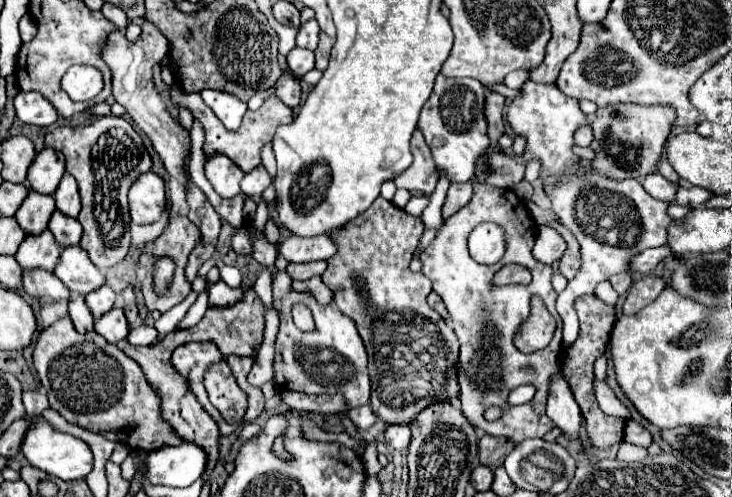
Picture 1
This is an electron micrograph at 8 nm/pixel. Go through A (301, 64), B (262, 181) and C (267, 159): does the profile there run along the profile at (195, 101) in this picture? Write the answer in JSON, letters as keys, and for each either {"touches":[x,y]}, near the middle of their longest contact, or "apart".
{"A":"apart","B":{"touches":[252,169]},"C":{"touches":[260,151]}}

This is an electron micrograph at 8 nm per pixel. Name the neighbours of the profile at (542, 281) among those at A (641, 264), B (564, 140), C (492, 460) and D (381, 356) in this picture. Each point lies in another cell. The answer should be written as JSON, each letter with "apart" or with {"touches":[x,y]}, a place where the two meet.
{"A":"apart","B":{"touches":[561,321]},"C":{"touches":[500,436]},"D":{"touches":[457,359]}}

